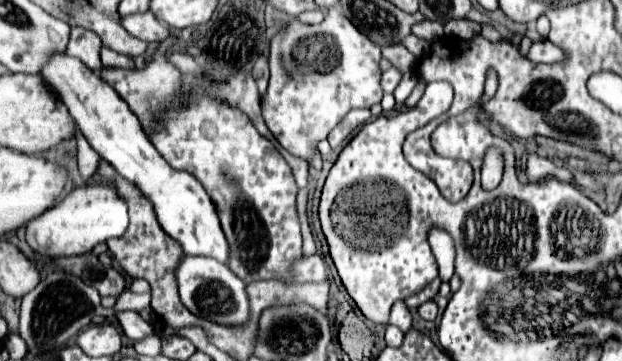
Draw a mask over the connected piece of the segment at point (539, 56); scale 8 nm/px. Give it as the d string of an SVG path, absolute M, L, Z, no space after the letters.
M548 38L534 40L530 46L530 52L528 52L528 58L532 62L546 62L546 64L558 62L558 60L562 60L562 56L564 56L562 50L558 50L558 46L554 46Z

